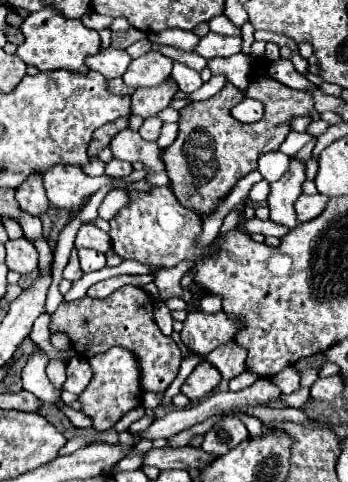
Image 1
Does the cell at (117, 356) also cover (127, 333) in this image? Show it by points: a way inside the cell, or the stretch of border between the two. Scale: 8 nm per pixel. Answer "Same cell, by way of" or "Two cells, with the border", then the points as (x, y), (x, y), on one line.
Two cells, with the border (86, 358), (103, 353), (115, 346), (129, 349), (140, 360), (142, 385), (145, 392)

